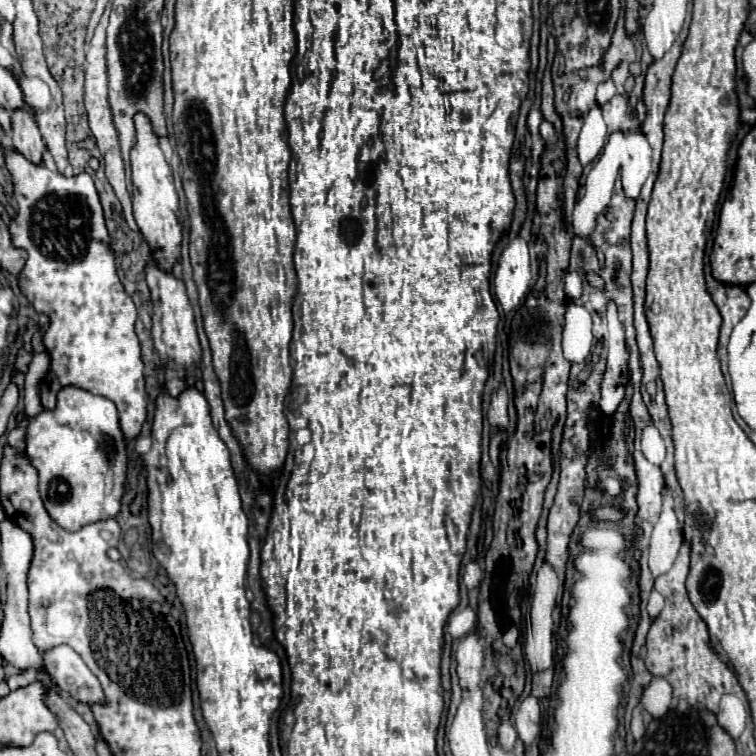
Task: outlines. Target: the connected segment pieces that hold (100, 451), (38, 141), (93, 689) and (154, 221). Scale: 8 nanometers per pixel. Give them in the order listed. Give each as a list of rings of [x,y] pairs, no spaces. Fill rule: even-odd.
[[[62,387],[54,409],[44,409],[28,425],[26,455],[40,475],[40,497],[48,515],[66,531],[78,531],[82,525],[110,519],[120,511],[120,499],[126,479],[126,439],[118,425],[116,405],[100,395],[92,395],[80,387]]]
[[[14,109],[12,113],[12,141],[14,147],[30,161],[42,163],[42,151],[44,151],[44,141],[40,135],[40,129],[28,109]]]
[[[58,645],[54,649],[42,651],[42,659],[50,677],[76,701],[84,701],[88,705],[104,703],[104,693],[96,675],[72,647]]]
[[[138,111],[134,115],[134,125],[136,125],[136,143],[130,151],[134,219],[148,245],[162,245],[162,265],[170,265],[172,269],[174,263],[180,259],[180,241],[182,241],[182,227],[178,219],[178,195],[174,189],[170,165],[160,149],[158,135],[150,125],[148,115]]]

